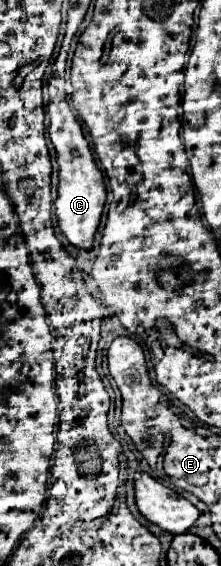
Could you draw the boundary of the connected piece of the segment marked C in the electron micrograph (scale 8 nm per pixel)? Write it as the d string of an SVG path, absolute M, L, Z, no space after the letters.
M48 106L46 108L50 125L50 141L52 141L52 145L54 145L54 149L56 149L56 157L58 157L58 199L56 199L56 203L54 203L54 205L56 205L58 227L60 227L60 231L66 235L66 239L68 239L74 247L90 249L90 247L92 247L92 241L94 241L94 235L96 235L96 231L98 231L98 225L100 225L100 217L102 217L102 211L104 211L104 203L106 203L106 185L104 185L104 177L102 177L100 169L96 167L96 161L94 161L94 155L92 155L92 151L90 151L90 145L88 145L88 141L86 141L84 133L82 133L82 125L80 125L80 123L78 123L78 119L72 115L72 111L70 111L70 109L60 109L56 115L52 115L52 117L50 117Z

